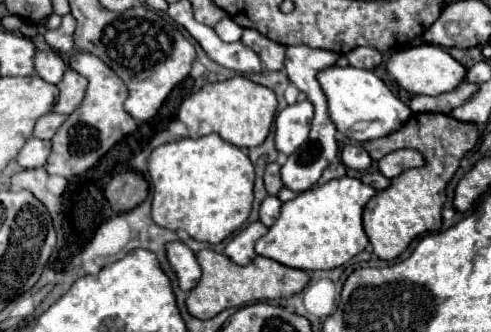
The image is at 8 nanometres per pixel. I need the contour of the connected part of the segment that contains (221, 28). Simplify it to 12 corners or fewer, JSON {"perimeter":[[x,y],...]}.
{"perimeter":[[230,17],[216,23],[214,31],[230,43],[240,41],[242,27]]}

